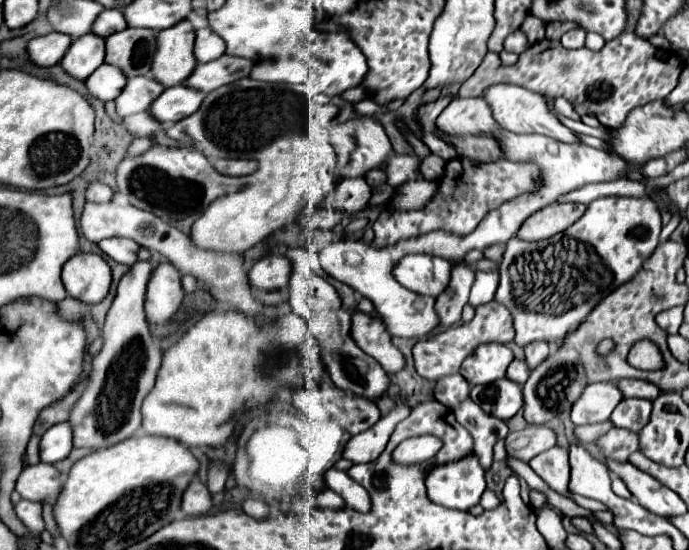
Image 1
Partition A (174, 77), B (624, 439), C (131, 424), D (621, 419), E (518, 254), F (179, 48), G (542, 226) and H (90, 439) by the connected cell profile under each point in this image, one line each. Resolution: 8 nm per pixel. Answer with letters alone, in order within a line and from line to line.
A F
B
C H
D
E
G

